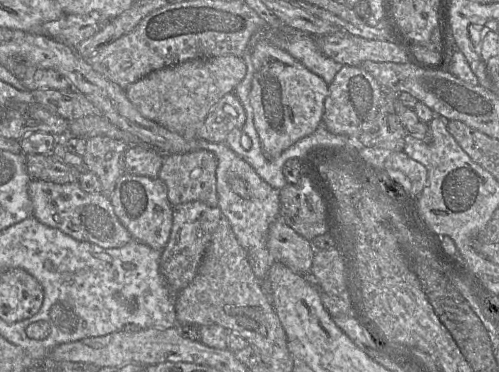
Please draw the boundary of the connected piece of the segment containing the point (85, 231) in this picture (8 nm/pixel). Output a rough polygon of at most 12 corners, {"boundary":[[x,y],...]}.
{"boundary":[[34,179],[38,221],[78,241],[133,240],[105,194]]}

